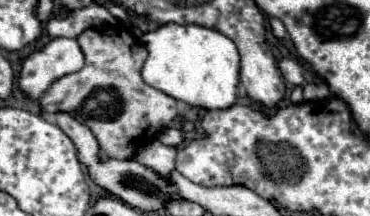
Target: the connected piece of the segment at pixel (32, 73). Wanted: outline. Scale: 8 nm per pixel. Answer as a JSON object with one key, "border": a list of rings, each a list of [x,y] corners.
{"border":[[[54,38],[42,50],[34,52],[22,64],[18,86],[30,98],[40,98],[52,82],[78,72],[84,66],[84,54],[76,40]]]}

